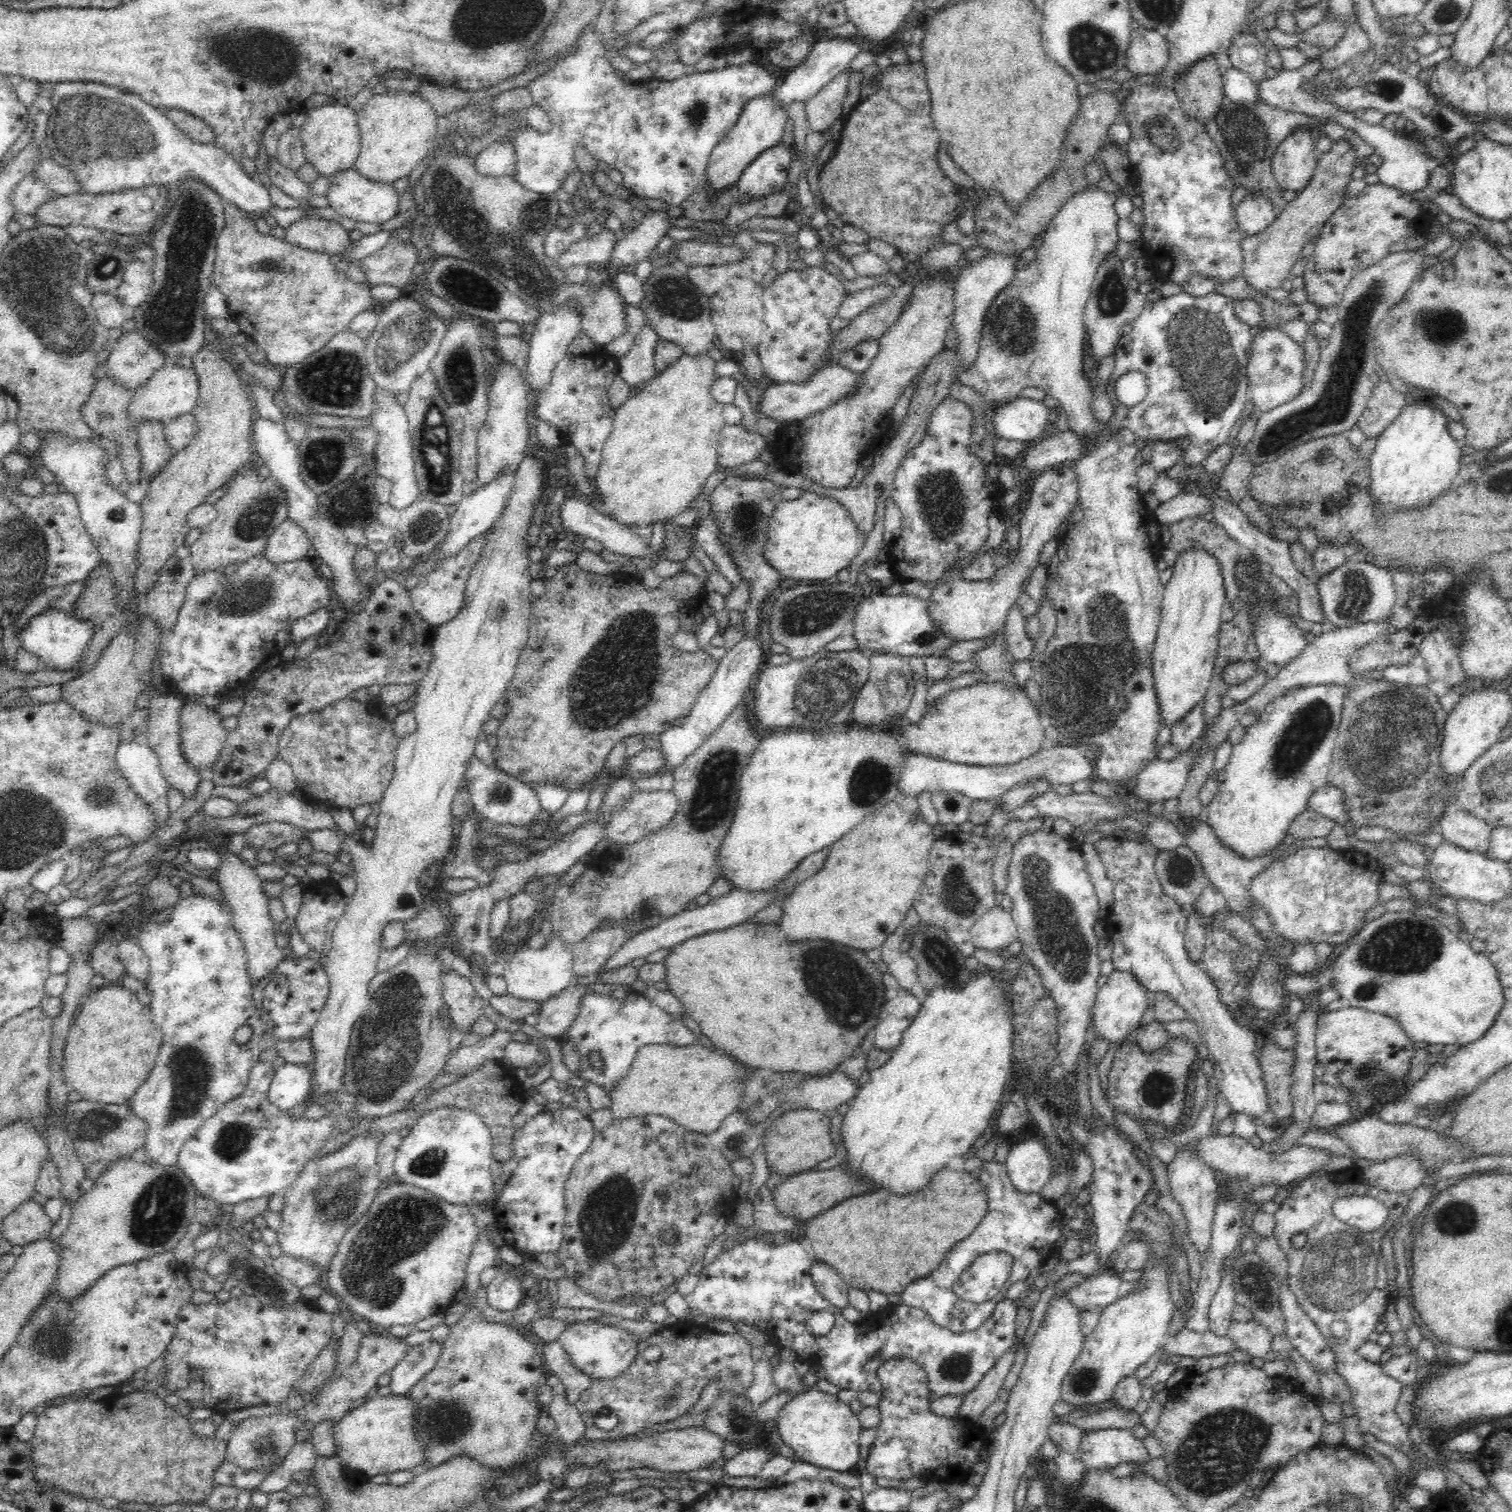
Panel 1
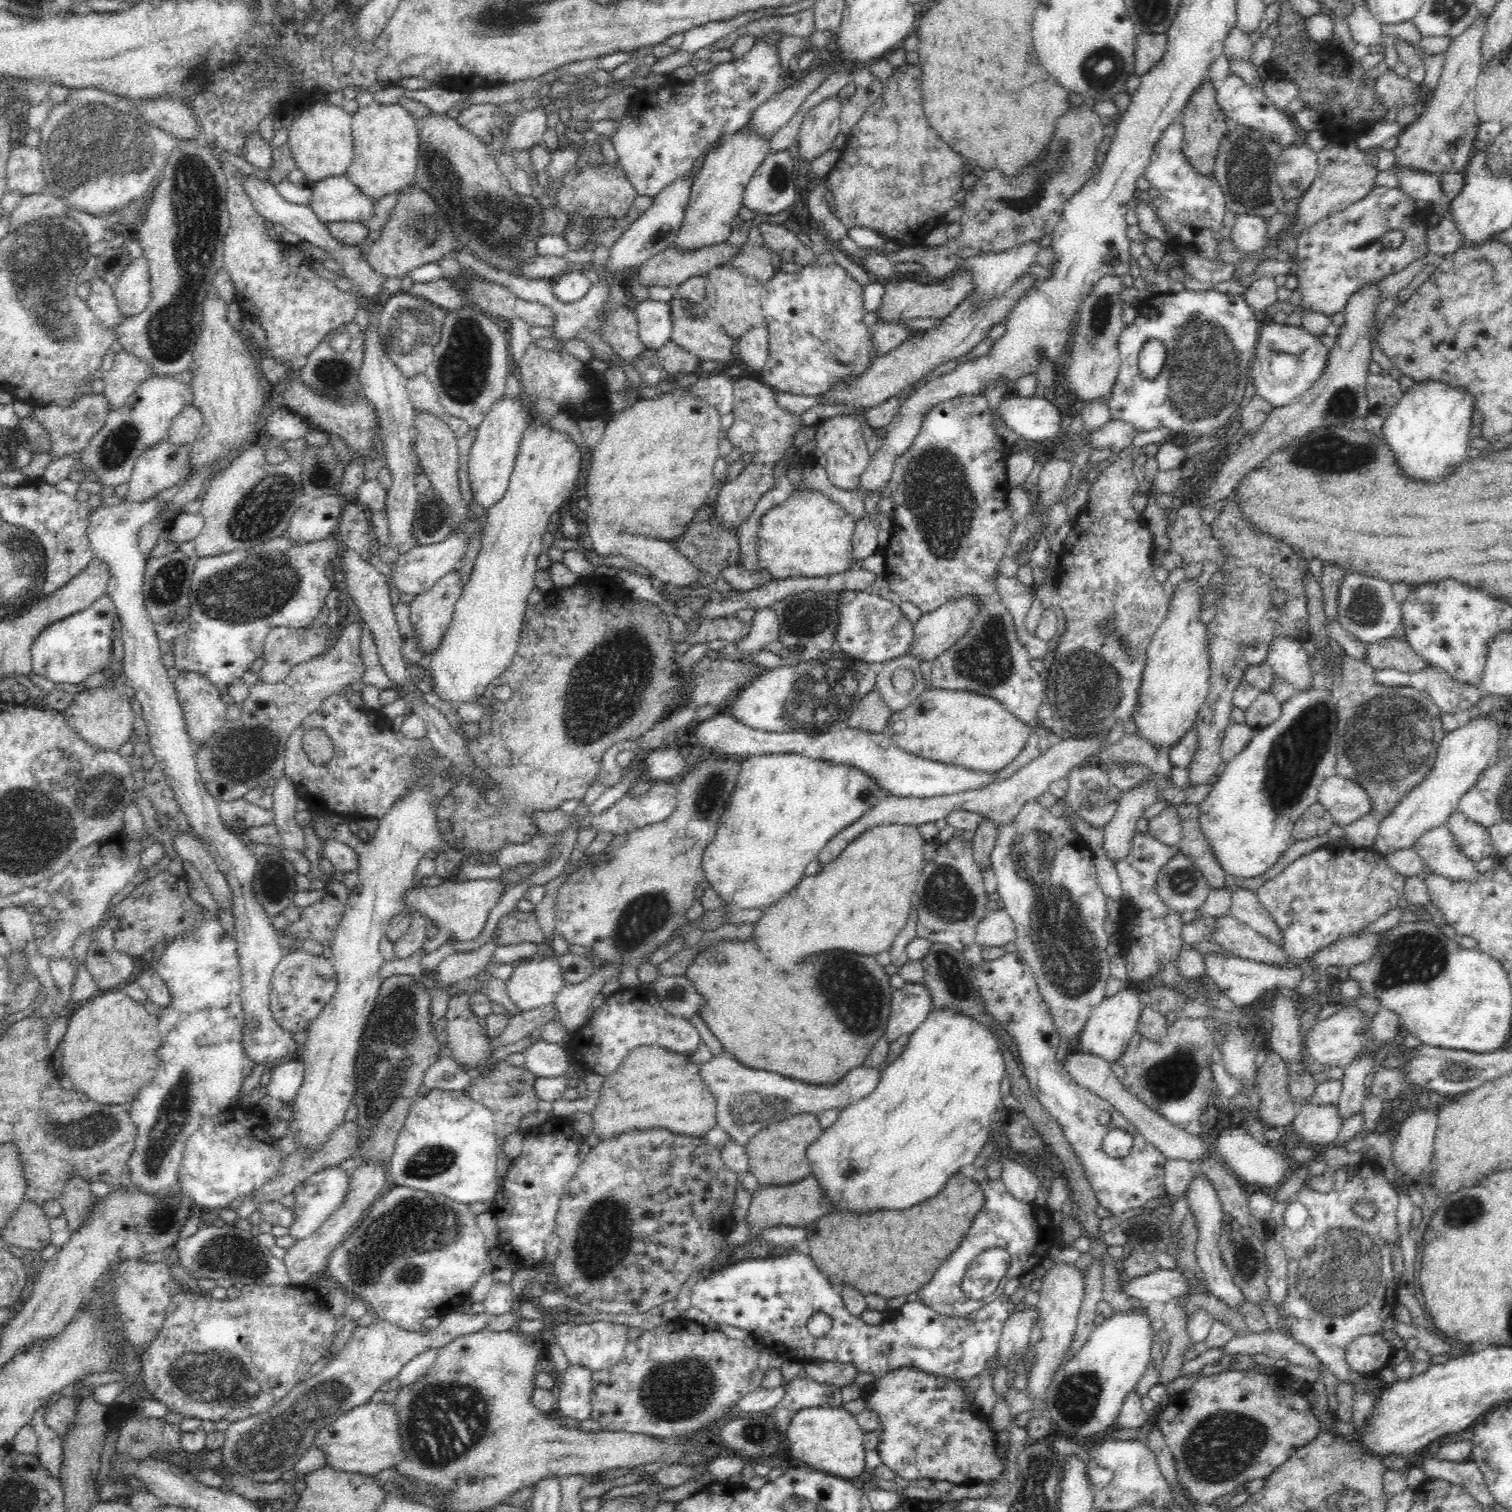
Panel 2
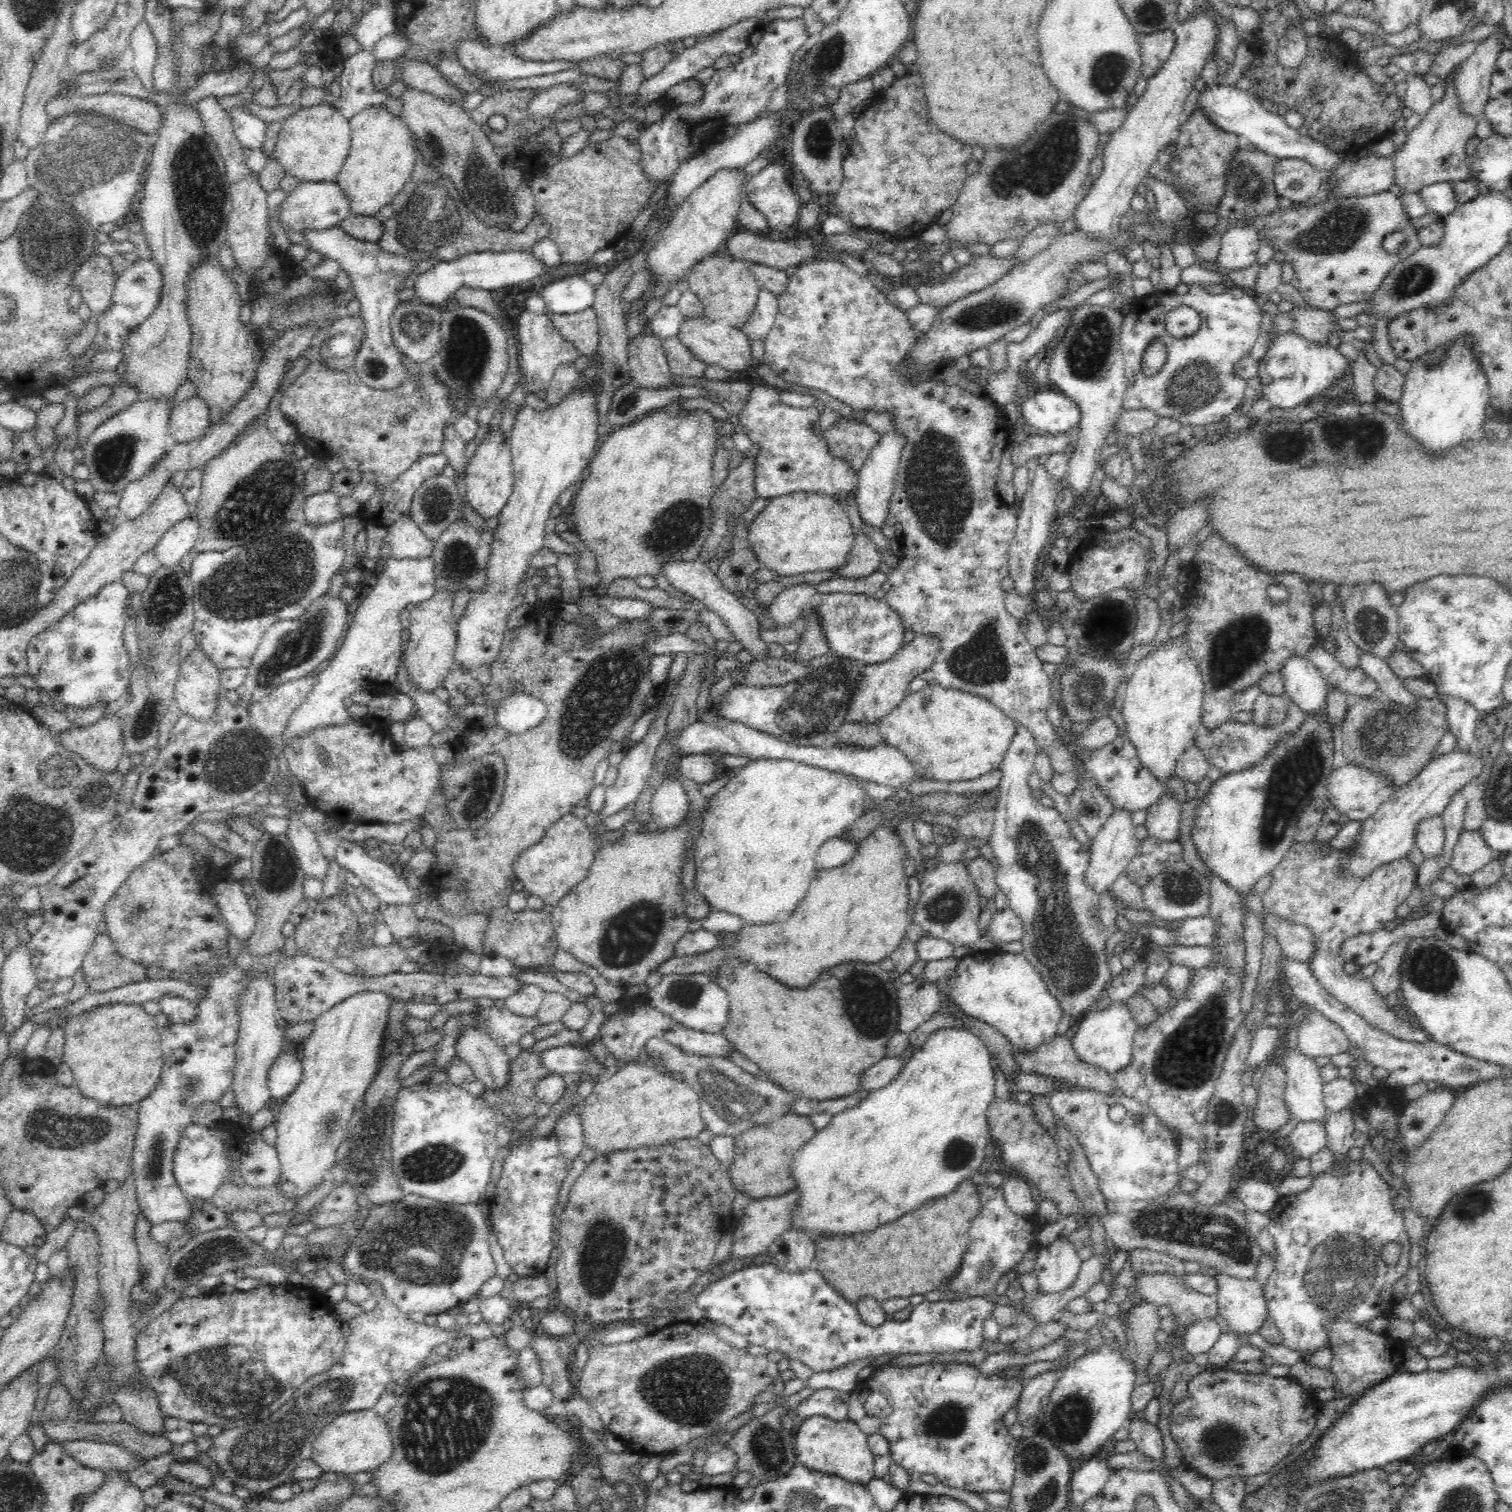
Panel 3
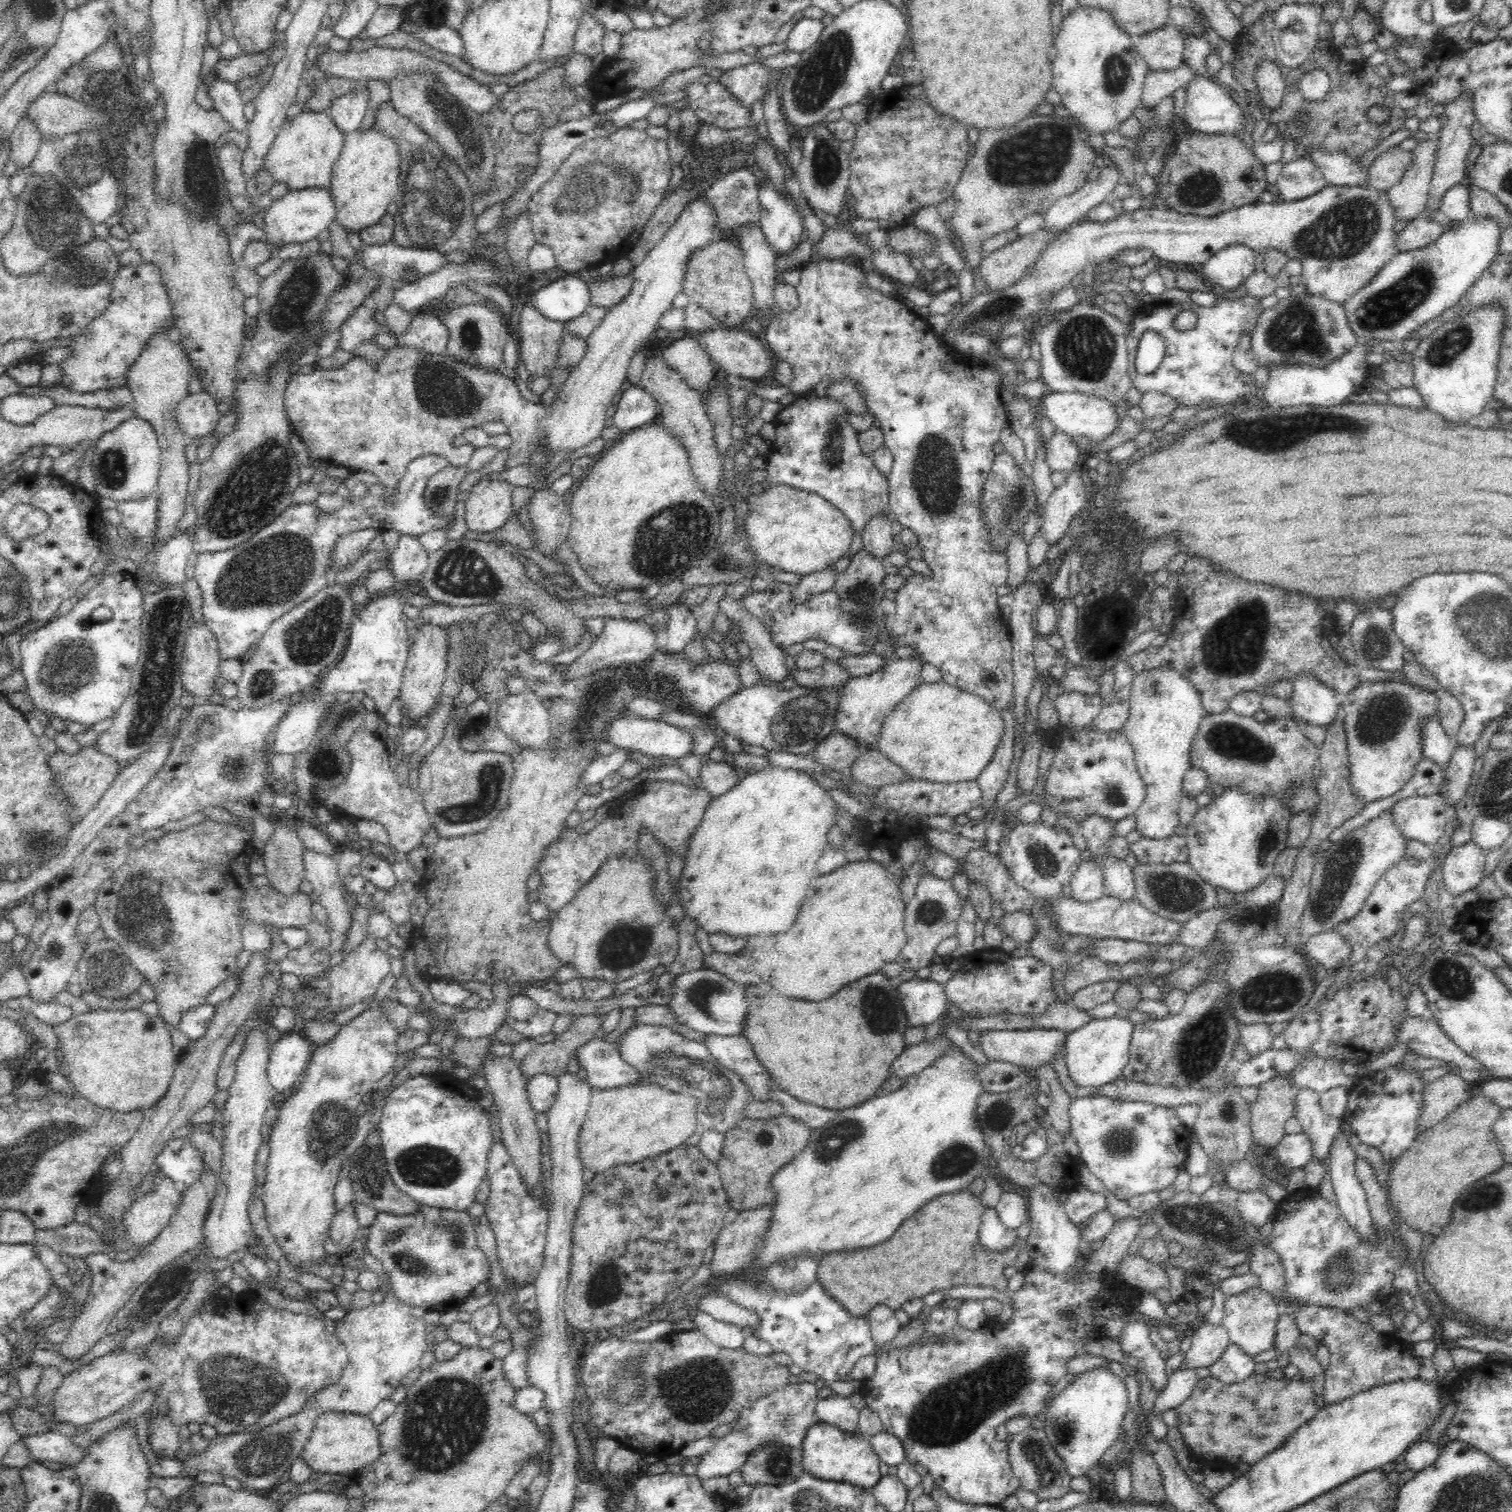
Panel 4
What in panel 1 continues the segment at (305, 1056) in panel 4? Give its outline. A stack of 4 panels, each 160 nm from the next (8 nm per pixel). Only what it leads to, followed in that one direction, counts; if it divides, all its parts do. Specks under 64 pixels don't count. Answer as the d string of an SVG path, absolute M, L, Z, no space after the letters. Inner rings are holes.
M286 1063L276 1069L269 1086L268 1100L287 1111L296 1104L308 1103L311 1090L311 1069L300 1064Z

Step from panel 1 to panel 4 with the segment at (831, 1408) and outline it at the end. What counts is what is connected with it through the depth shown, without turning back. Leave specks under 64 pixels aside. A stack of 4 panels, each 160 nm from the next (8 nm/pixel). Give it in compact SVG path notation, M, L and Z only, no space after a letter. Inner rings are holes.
M819 1420L806 1430L801 1449L804 1470L816 1478L846 1481L868 1490L876 1486L881 1477L878 1469L881 1460L874 1454L869 1439L859 1430L846 1432L833 1424Z

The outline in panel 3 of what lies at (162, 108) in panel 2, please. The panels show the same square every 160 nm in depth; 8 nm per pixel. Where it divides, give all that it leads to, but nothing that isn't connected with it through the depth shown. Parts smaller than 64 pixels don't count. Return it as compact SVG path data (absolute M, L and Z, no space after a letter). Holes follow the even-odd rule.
M106 92L97 95L74 95L72 98L62 98L61 95L56 96L51 102L48 102L45 107L45 112L50 119L60 118L64 114L70 113L97 113L103 114L108 118L113 118L132 126L140 132L156 136L159 128L162 126L164 110L158 105L148 101L147 99L137 98L135 96L124 95L116 92Z

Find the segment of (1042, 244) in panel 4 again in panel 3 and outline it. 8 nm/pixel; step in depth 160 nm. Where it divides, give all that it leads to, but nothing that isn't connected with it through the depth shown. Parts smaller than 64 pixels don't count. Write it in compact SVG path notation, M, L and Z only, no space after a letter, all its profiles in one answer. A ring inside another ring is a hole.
M976 255L973 259L956 267L954 275L944 274L942 283L928 284L918 280L914 284L919 304L930 304L942 310L956 300L962 299L1002 278L1012 268L1012 259Z

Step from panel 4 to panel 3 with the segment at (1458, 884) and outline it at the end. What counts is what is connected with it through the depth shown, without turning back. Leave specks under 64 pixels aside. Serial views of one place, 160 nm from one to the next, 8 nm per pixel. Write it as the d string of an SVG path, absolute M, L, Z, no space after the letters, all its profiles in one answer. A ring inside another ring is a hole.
M1463 829L1463 832L1458 837L1449 865L1456 872L1470 876L1478 868L1482 868L1491 862L1496 856L1496 853L1486 845L1480 830L1470 831Z

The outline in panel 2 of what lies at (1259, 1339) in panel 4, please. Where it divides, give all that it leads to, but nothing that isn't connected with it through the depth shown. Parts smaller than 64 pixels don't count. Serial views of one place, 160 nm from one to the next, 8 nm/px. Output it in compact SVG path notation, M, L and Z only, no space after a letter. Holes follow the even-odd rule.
M1190 1169L1188 1186L1186 1186L1184 1192L1182 1195L1184 1195L1186 1203L1188 1203L1188 1214L1194 1217L1194 1223L1196 1223L1195 1256L1200 1270L1204 1271L1206 1291L1226 1302L1230 1309L1238 1309L1239 1305L1247 1301L1241 1290L1234 1285L1232 1274L1226 1263L1224 1263L1218 1246L1219 1234L1226 1216L1222 1210L1216 1189L1201 1174L1197 1174Z

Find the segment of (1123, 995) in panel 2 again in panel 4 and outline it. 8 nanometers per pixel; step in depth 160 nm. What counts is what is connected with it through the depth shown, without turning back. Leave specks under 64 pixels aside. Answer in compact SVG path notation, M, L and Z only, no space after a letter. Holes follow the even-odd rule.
M1119 1013L1108 1018L1091 1018L1086 1024L1067 1034L1064 1060L1076 1087L1084 1092L1091 1087L1121 1078L1130 1060L1133 1026L1132 1021L1125 1014Z

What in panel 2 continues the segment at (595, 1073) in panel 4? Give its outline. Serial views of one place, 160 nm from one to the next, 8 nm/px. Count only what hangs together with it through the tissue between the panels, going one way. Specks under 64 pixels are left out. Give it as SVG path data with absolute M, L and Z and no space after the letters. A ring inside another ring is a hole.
M534 1040L522 1054L526 1060L525 1068L536 1077L562 1076L571 1064L566 1044L561 1046L544 1040Z

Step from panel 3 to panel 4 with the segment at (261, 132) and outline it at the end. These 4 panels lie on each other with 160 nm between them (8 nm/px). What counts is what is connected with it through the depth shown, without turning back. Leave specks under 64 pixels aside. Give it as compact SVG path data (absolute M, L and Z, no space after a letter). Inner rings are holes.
M218 78L209 86L207 93L214 101L215 111L222 115L227 123L233 125L232 129L247 132L250 118L244 116L245 104L234 83Z

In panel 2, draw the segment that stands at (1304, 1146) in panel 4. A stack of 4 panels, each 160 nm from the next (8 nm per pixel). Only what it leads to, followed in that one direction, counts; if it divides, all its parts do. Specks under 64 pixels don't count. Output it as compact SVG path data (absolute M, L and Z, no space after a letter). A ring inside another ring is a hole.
M1312 1102L1297 1110L1297 1115L1289 1129L1305 1145L1332 1145L1341 1129L1343 1119L1340 1118L1337 1106Z

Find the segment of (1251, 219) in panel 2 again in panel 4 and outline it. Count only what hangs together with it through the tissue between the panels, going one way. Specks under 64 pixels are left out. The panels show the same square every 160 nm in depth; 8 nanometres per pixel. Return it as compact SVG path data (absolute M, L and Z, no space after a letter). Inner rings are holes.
M1230 244L1202 263L1204 276L1218 292L1234 291L1254 272L1255 254L1243 244Z

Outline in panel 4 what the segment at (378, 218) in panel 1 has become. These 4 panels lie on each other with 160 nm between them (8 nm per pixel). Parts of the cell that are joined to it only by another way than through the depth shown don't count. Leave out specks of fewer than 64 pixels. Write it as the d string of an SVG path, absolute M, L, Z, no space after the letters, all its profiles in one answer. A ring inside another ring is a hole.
M314 186L300 188L300 190L290 189L282 198L273 200L260 225L266 231L267 242L274 247L284 246L290 242L300 244L314 240L334 220L337 220L337 210L329 187L316 188Z

